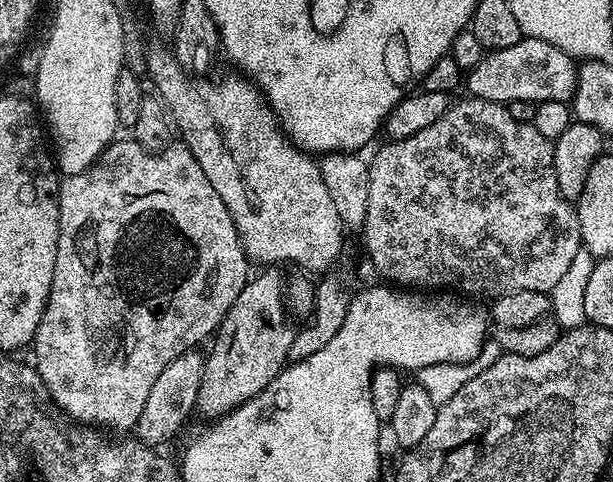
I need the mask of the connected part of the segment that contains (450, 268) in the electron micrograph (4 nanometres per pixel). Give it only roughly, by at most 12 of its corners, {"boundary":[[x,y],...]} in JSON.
{"boundary":[[492,100],[370,157],[366,259],[550,294],[581,251],[555,145]]}

